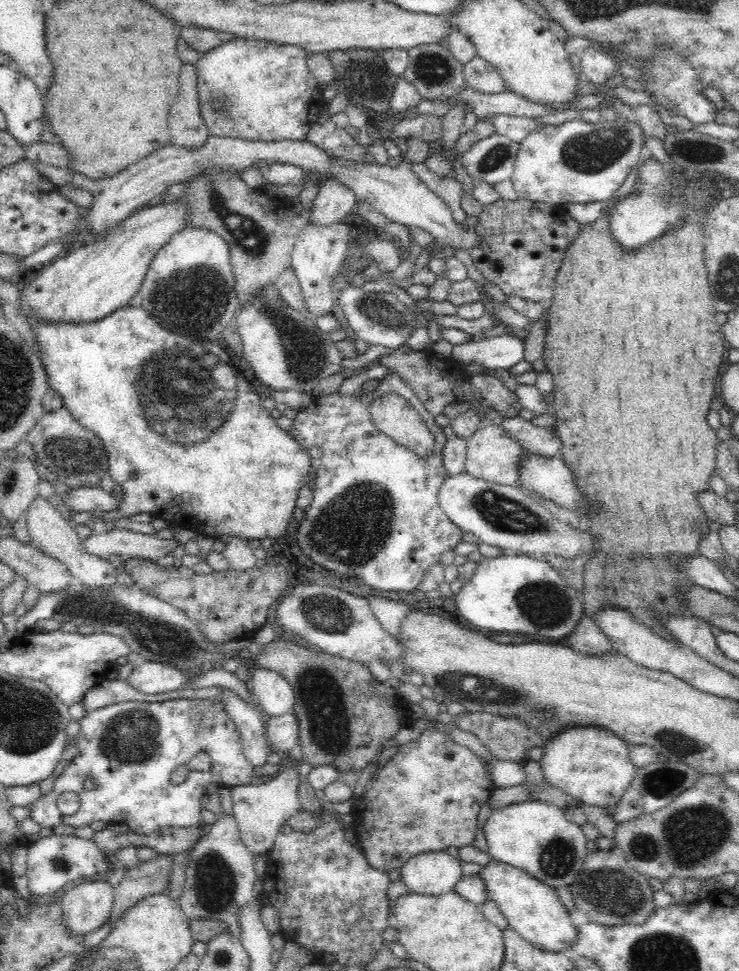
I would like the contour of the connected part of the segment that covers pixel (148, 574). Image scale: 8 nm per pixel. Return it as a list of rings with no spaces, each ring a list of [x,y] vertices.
[[[132,557],[126,559],[121,568],[122,572],[132,578],[134,583],[145,593],[184,611],[186,616],[189,616],[196,623],[205,639],[216,644],[249,637],[263,628],[266,625],[266,618],[270,612],[268,610],[272,604],[284,596],[290,588],[290,570],[286,570],[282,564],[269,564],[267,562],[250,571],[224,569],[213,571],[211,574],[199,574],[194,571],[192,566],[190,568],[184,565],[163,567],[154,560]]]

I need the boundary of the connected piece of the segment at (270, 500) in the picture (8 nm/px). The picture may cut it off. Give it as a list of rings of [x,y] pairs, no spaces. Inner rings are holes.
[[[130,304],[116,309],[112,314],[104,316],[102,320],[92,322],[68,322],[67,320],[30,320],[30,331],[38,344],[40,355],[48,378],[49,389],[56,392],[63,401],[63,406],[70,411],[74,421],[84,426],[88,431],[94,432],[103,442],[108,453],[109,475],[115,484],[122,487],[124,496],[118,506],[118,512],[104,513],[101,518],[111,523],[112,520],[148,512],[152,517],[163,518],[167,524],[180,525],[195,529],[199,535],[216,537],[222,534],[239,536],[241,539],[261,538],[274,539],[286,534],[290,524],[298,488],[309,488],[312,484],[315,465],[310,462],[310,453],[302,449],[289,434],[277,426],[274,418],[270,418],[260,402],[258,394],[252,390],[244,376],[228,360],[228,352],[224,350],[223,340],[216,342],[195,339],[190,336],[177,335],[162,328],[141,306],[134,307]]]

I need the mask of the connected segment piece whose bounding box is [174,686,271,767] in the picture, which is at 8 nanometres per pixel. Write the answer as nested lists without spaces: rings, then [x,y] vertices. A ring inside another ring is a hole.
[[[226,687],[178,689],[174,698],[204,699],[224,705],[224,711],[234,721],[243,753],[253,766],[262,766],[271,750],[265,737],[266,718],[258,708],[244,701],[233,690]]]

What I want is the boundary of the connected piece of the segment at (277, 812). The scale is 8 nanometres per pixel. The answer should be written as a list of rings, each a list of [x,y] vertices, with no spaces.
[[[280,766],[280,769],[278,775],[266,783],[230,787],[231,812],[237,820],[242,843],[256,856],[268,854],[280,834],[280,827],[286,825],[292,815],[302,810],[297,791],[302,777],[294,767],[284,769]]]

